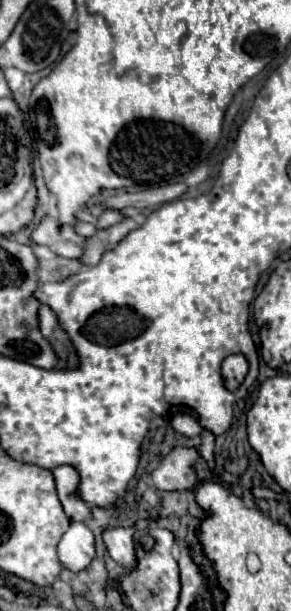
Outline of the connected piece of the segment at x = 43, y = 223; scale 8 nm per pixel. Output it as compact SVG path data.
M44 216L40 220L40 224L32 230L30 240L38 246L46 246L50 248L54 254L64 256L64 258L78 258L84 246L82 236L78 236L74 232L72 226L68 224L60 224L56 218L52 216Z

